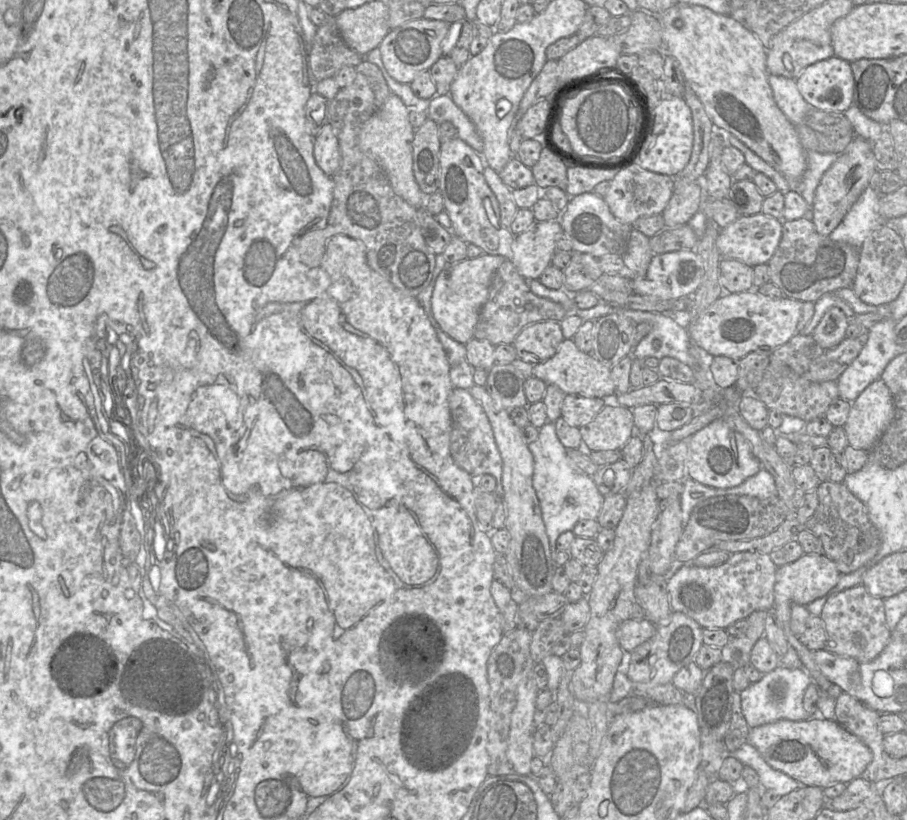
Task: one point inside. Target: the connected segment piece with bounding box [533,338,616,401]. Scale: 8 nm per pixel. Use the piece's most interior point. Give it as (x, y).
(575, 372)

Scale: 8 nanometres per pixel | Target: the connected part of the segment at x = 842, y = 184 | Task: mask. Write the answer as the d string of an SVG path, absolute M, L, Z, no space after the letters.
M855 136L846 149L823 174L814 194L812 222L817 232L828 236L842 221L862 192L869 186L870 178L877 170L872 143Z

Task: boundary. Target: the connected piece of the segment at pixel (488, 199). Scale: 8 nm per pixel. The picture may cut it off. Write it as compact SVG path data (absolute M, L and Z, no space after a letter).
M455 137L441 143L439 161L440 185L438 191L443 197L444 210L452 222L452 234L467 244L478 246L486 254L511 259L515 236L510 229L501 224L499 203L484 177L486 163L483 156L465 141Z

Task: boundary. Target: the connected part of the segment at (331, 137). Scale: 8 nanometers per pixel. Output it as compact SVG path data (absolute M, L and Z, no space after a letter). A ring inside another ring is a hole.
M327 123L313 141L313 154L317 165L332 177L341 165L339 143L332 126Z

